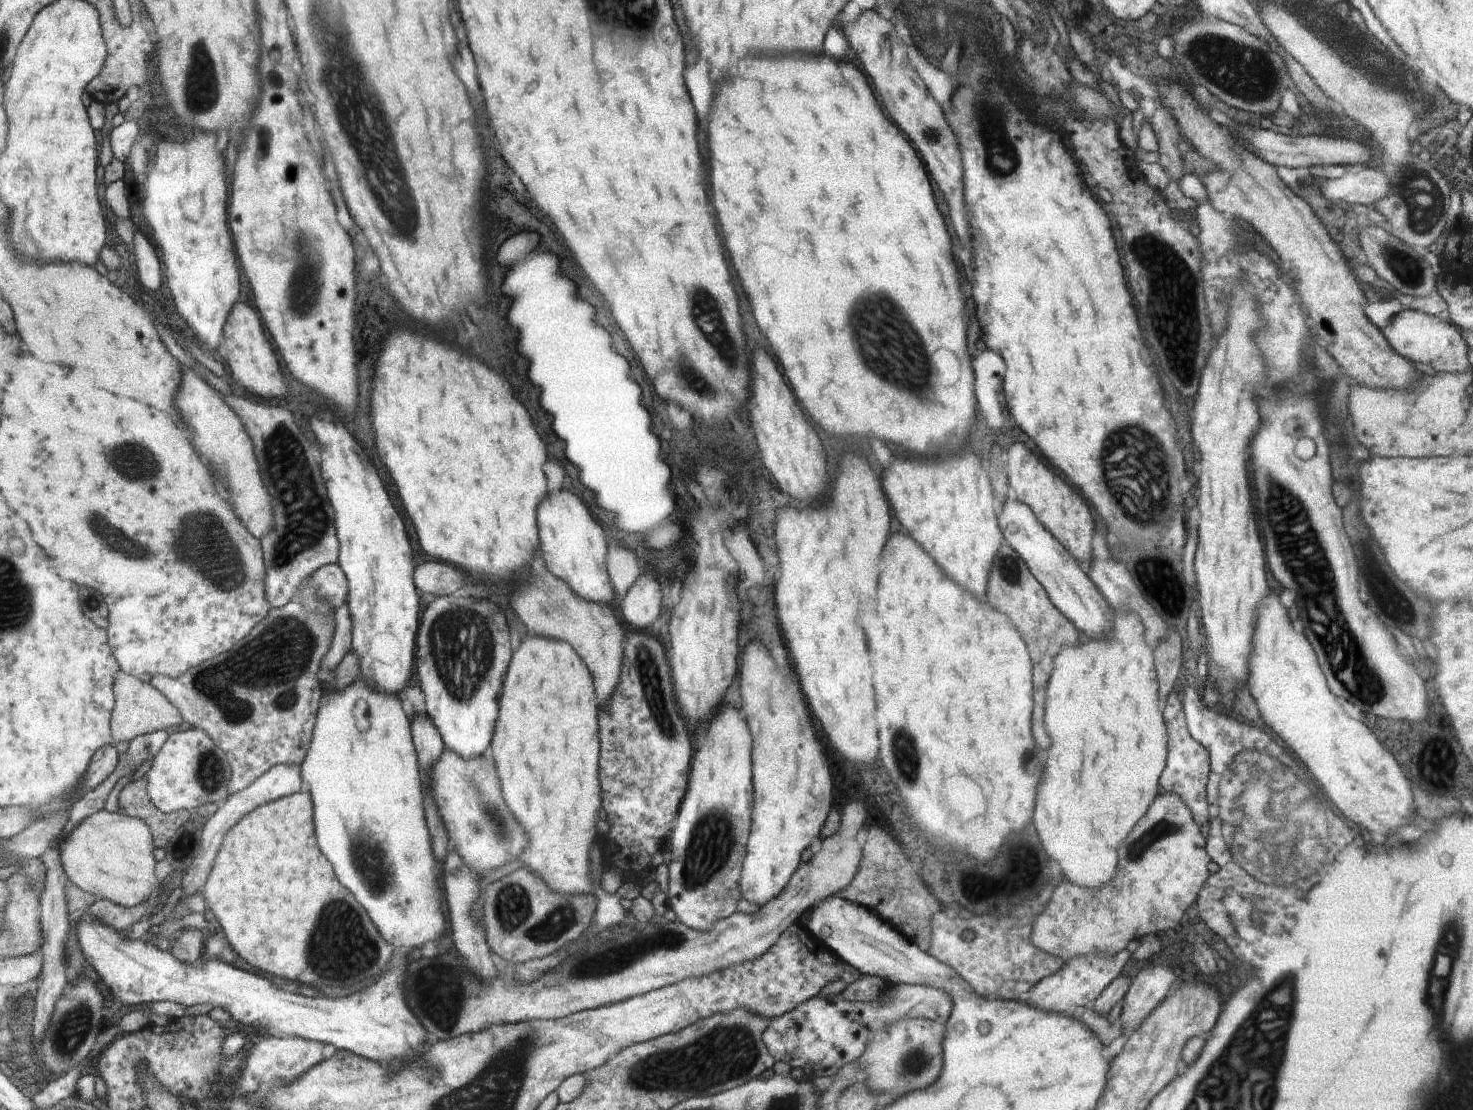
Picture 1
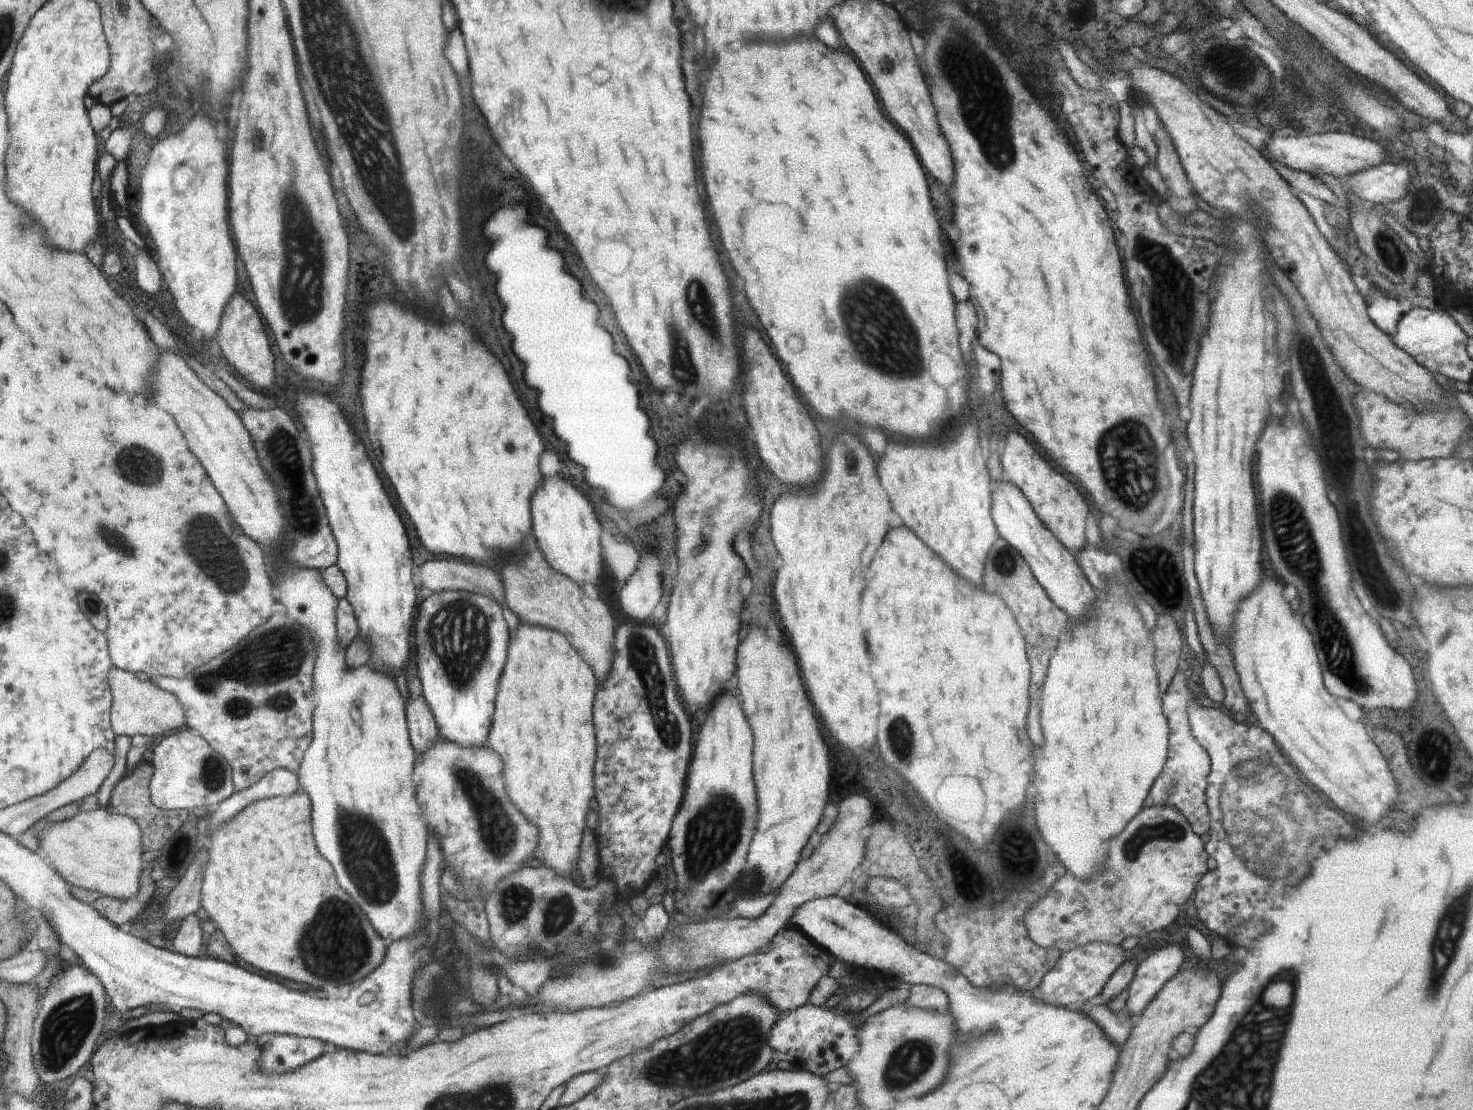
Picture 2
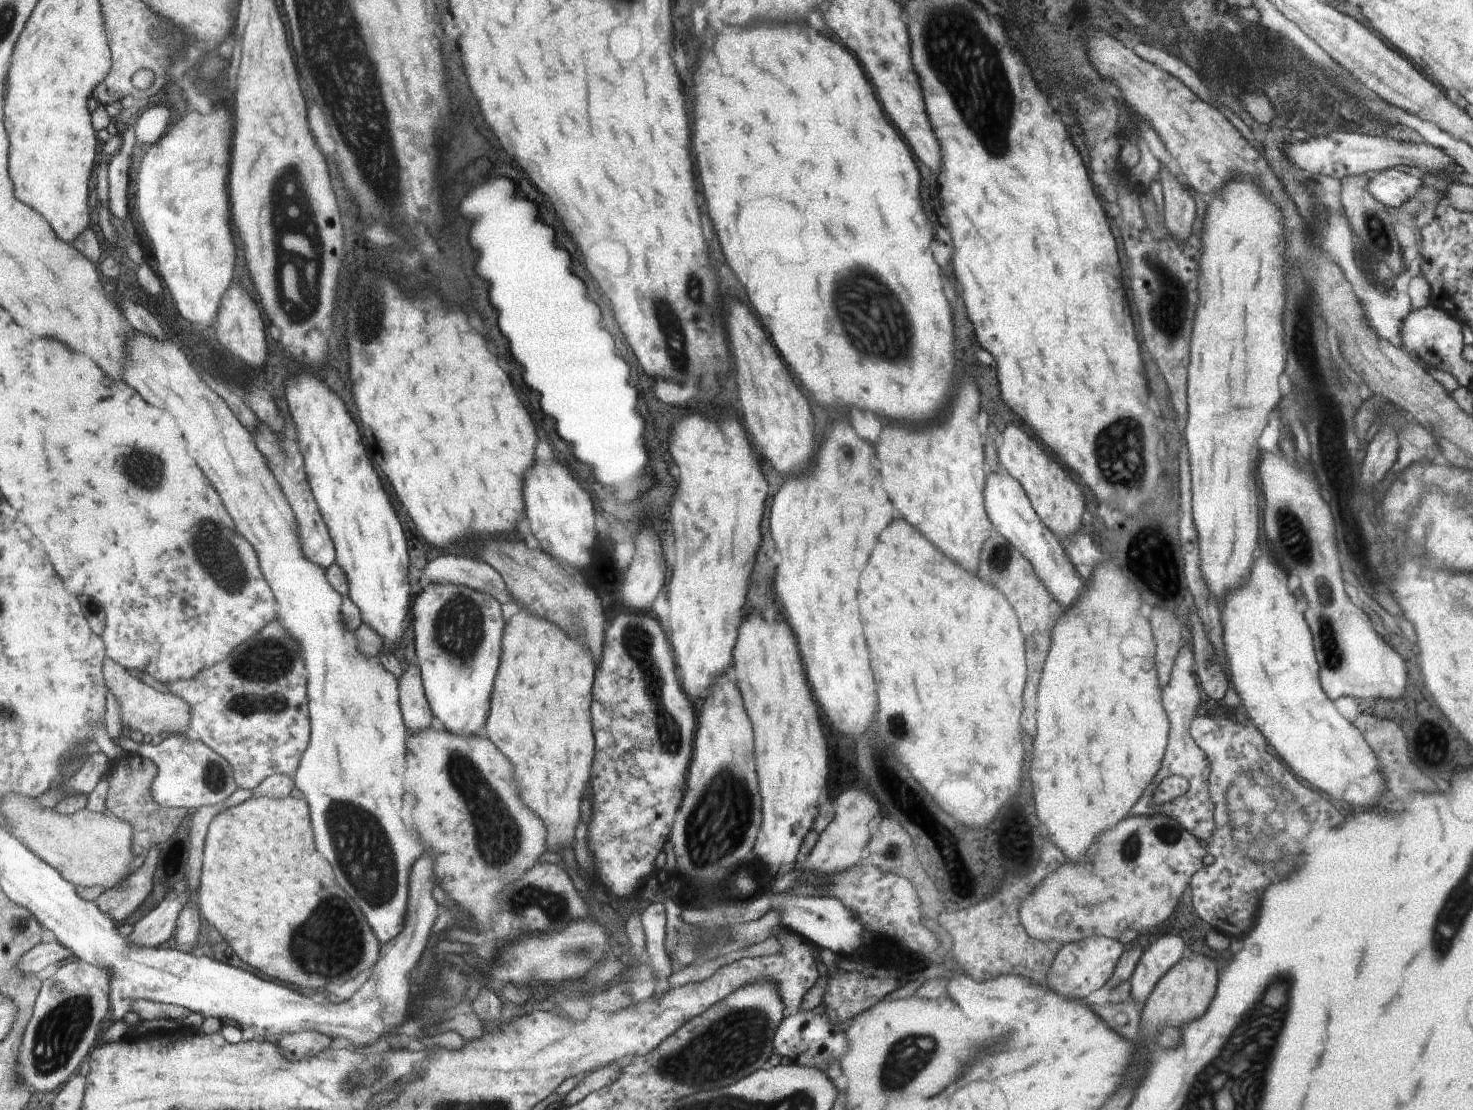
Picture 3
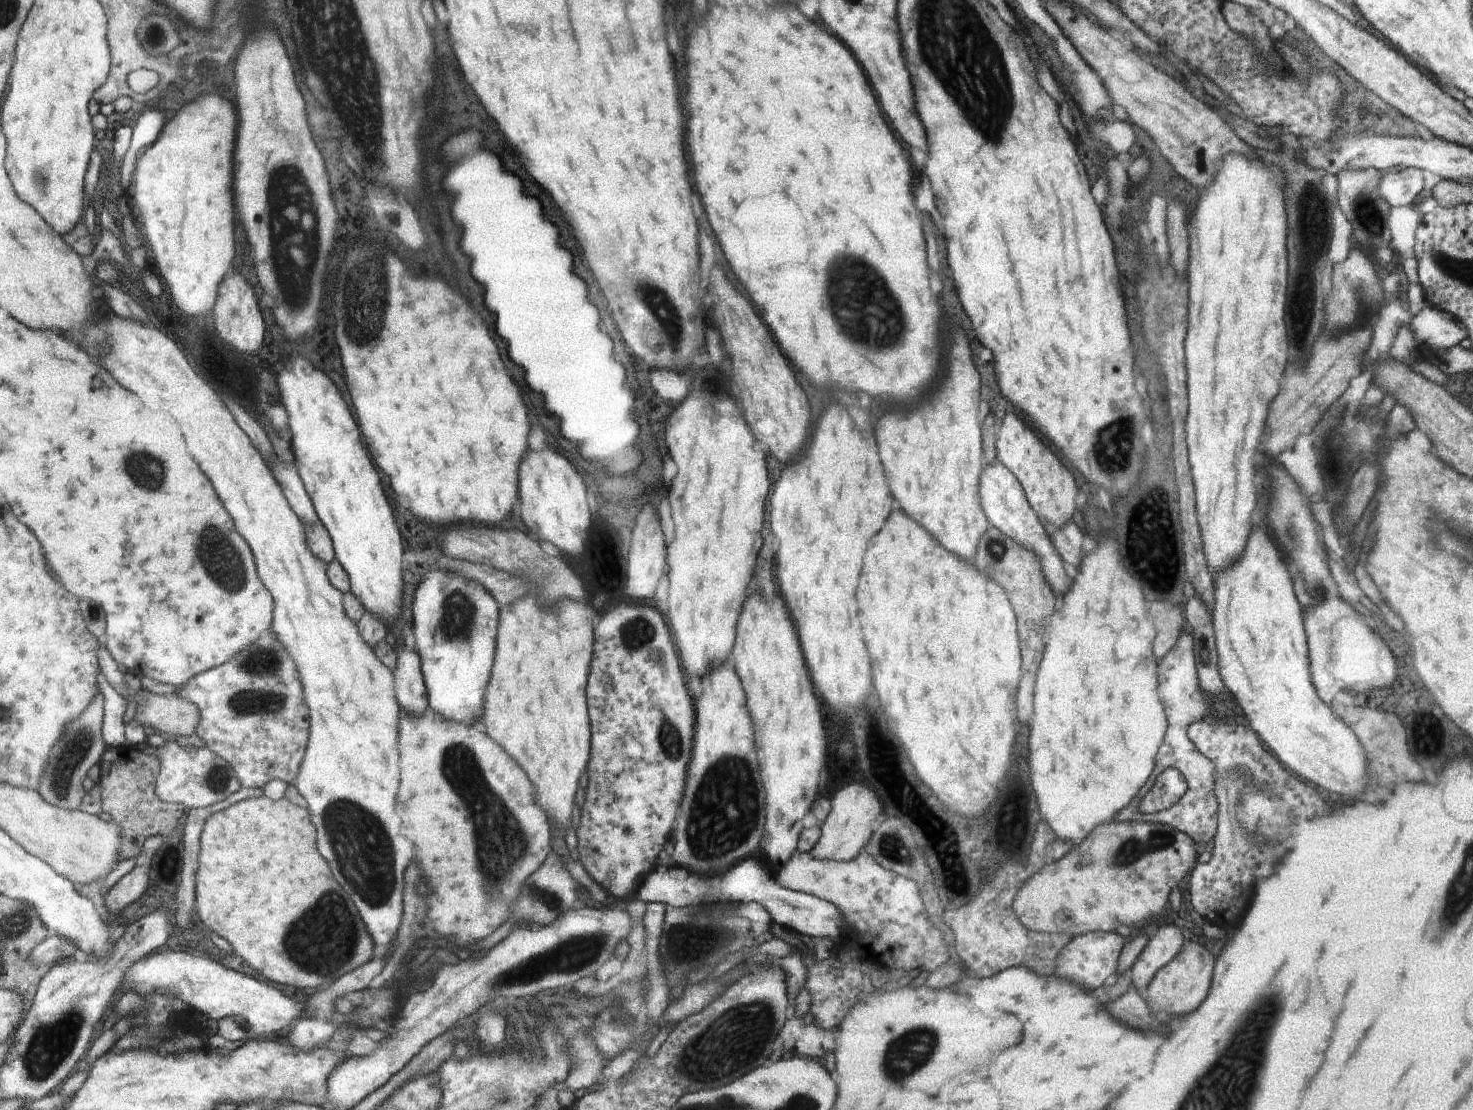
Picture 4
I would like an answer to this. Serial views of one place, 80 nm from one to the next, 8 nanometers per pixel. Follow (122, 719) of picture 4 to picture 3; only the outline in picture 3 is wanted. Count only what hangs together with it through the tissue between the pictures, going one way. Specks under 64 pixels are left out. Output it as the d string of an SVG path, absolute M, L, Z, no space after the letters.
M109 692L108 708L106 726L109 727L114 743L129 753L136 753L157 764L157 777L153 781L152 794L158 806L202 809L206 806L224 803L237 790L238 787L233 778L233 768L230 767L228 760L222 758L192 734L171 735L158 745L143 742L138 744L129 737L122 736L124 726L120 720L120 708L118 708L118 702L112 692Z

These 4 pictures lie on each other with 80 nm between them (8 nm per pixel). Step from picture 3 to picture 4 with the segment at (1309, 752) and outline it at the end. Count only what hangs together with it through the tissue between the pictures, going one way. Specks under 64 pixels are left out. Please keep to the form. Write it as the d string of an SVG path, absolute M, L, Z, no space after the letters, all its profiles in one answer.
M1254 526L1250 532L1250 538L1246 542L1246 550L1240 554L1238 562L1234 562L1234 566L1230 566L1230 570L1224 570L1222 574L1213 576L1213 607L1211 608L1213 615L1213 633L1215 636L1215 647L1218 657L1218 668L1220 676L1224 681L1225 688L1228 689L1233 701L1241 707L1244 714L1248 717L1250 727L1264 742L1265 746L1270 748L1270 751L1276 753L1277 760L1280 761L1286 768L1291 768L1304 780L1322 786L1328 792L1338 792L1338 794L1360 794L1366 786L1366 764L1365 752L1362 745L1358 742L1355 734L1339 719L1329 705L1324 704L1318 696L1317 690L1314 688L1310 669L1309 669L1309 654L1307 640L1304 628L1304 615L1300 609L1301 604L1297 601L1295 592L1293 591L1293 580L1291 579L1288 564L1280 554L1280 550L1274 546L1274 542L1270 540L1270 530Z

